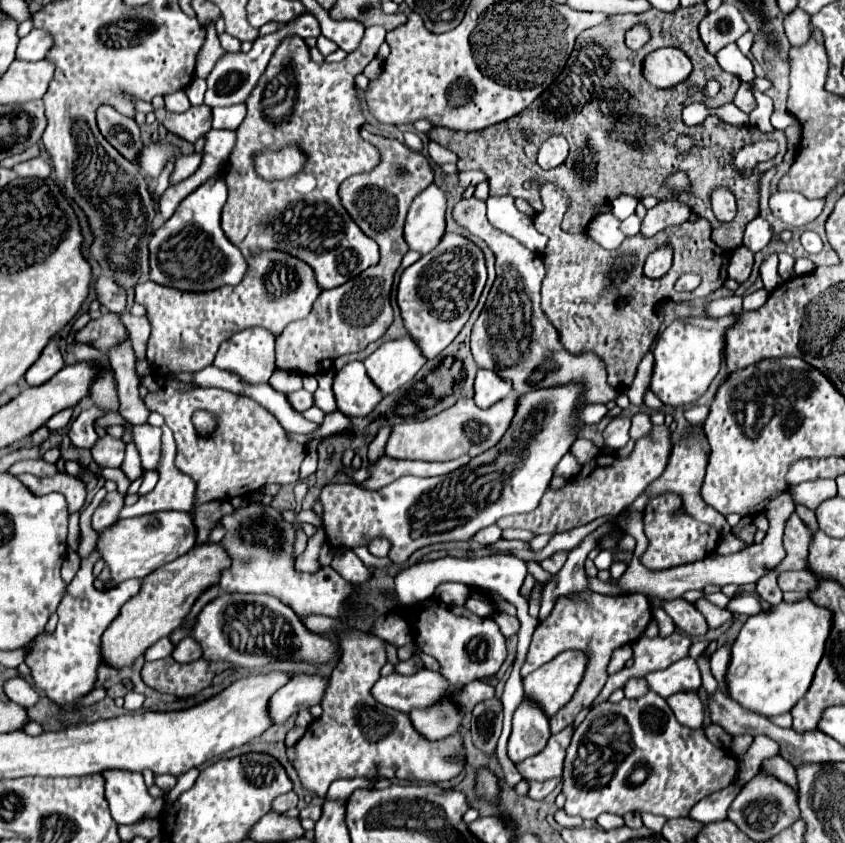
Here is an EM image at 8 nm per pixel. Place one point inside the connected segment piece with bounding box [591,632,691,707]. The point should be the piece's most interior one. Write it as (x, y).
(650, 654)

